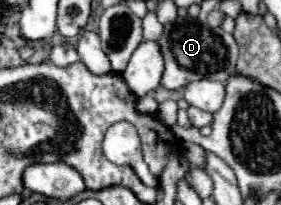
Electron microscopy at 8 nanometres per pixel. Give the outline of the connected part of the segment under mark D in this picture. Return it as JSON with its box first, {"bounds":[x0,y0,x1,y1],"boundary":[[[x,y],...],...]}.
{"bounds":[156,16,238,90],"boundary":[[[178,16],[176,22],[164,24],[162,36],[156,40],[160,44],[160,52],[164,56],[164,74],[160,86],[166,90],[180,90],[194,80],[218,80],[224,82],[232,76],[236,60],[238,60],[238,44],[232,34],[222,28],[210,28],[198,18]]]}

